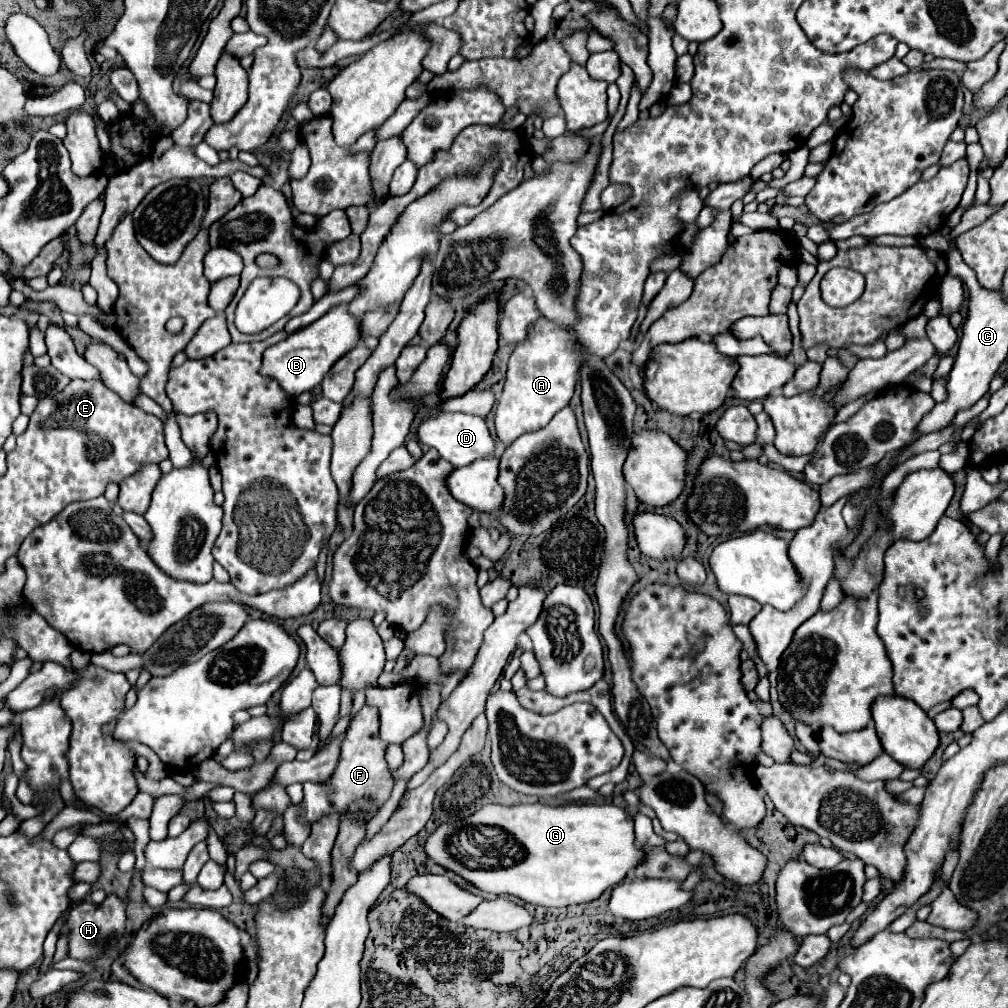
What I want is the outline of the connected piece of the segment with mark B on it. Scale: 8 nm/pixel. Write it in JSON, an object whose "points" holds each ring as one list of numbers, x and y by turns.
{"points":[[338,305,330,309,324,317,318,321,298,329,296,333,288,335,284,341,268,347,264,351,260,375,276,379,280,389,290,397,296,399,304,391,312,391,316,385,322,383,328,369,352,347,356,347,360,341,360,321,352,315,348,315,348,305]]}

